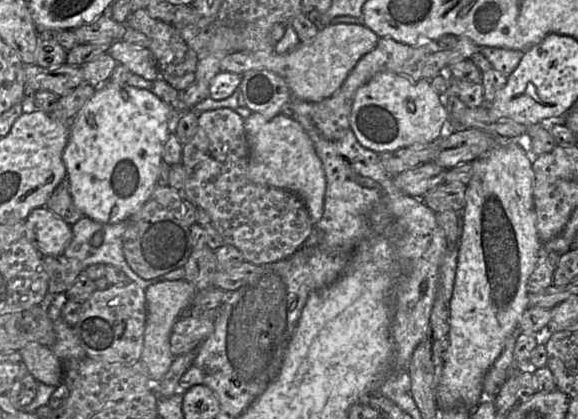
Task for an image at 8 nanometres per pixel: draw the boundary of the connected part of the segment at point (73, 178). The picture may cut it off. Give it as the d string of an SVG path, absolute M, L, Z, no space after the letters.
M104 83L76 115L62 154L74 205L85 217L104 224L126 220L150 197L157 185L163 149L169 137L170 111L167 105L146 89Z

